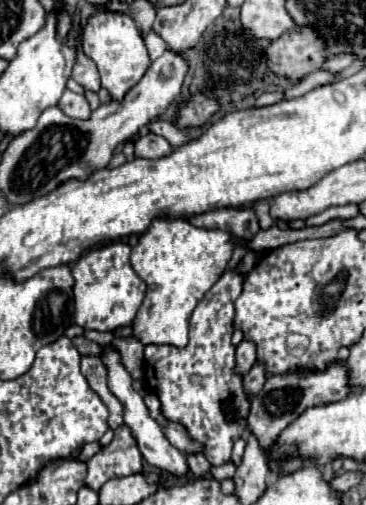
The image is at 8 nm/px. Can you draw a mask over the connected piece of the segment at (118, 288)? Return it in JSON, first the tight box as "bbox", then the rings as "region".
{"bbox":[74,242,146,332],"region":[[[112,242],[86,252],[74,266],[74,322],[82,328],[112,332],[118,326],[130,326],[146,294],[146,284],[130,266],[130,246]]]}

